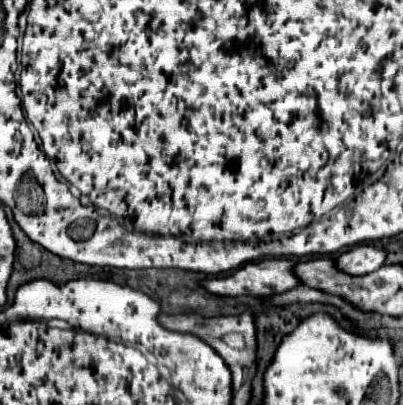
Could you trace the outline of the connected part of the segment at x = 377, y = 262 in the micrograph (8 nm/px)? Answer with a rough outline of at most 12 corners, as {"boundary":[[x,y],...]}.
{"boundary":[[356,245],[338,257],[350,275],[366,275],[386,261],[386,251]]}

